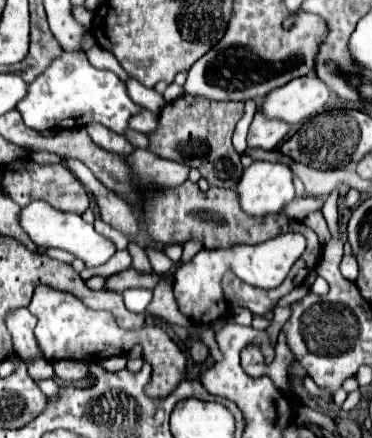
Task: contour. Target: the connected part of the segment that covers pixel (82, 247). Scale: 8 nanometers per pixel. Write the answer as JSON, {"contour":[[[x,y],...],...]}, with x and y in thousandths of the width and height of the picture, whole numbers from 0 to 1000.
{"contour":[[[86,459],[86,463],[75,463],[75,473],[59,473],[59,482],[48,491],[48,514],[59,518],[59,527],[70,527],[70,537],[102,564],[129,564],[129,568],[156,564],[156,568],[188,573],[210,591],[220,591],[231,600],[231,610],[274,605],[312,578],[306,555],[290,550],[285,541],[263,537],[253,527],[253,518],[242,509],[231,509],[215,491],[177,486],[177,482],[151,482],[140,468],[118,463],[118,459]]]}

